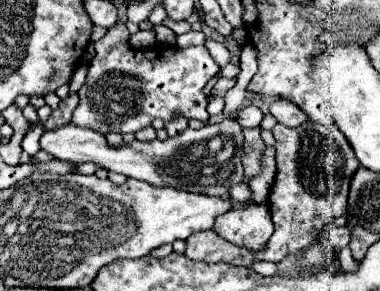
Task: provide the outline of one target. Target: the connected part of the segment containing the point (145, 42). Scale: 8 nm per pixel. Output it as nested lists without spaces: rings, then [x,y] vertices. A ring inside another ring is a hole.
[[[138,30],[136,34],[132,34],[130,36],[130,44],[132,44],[132,48],[152,48],[154,46],[154,32],[150,30],[150,32],[144,32],[144,30]]]

